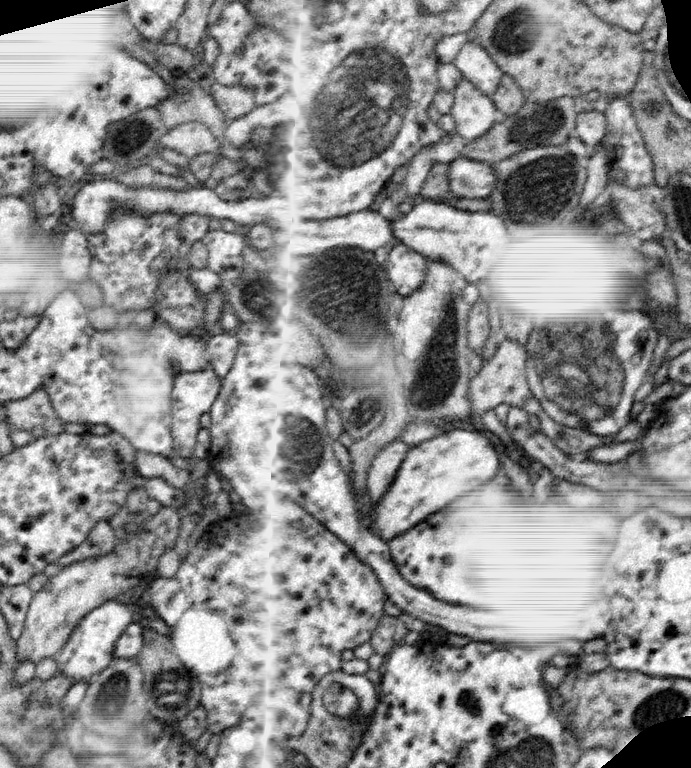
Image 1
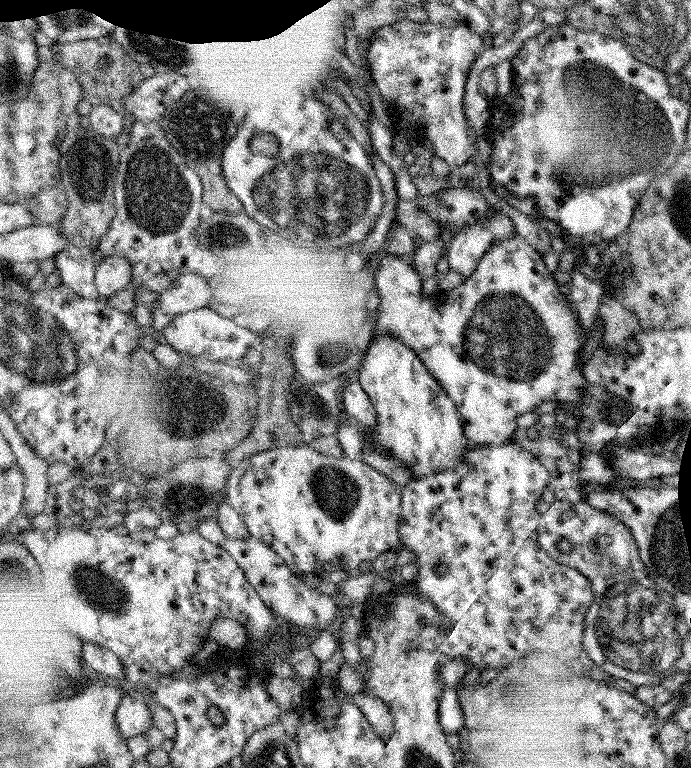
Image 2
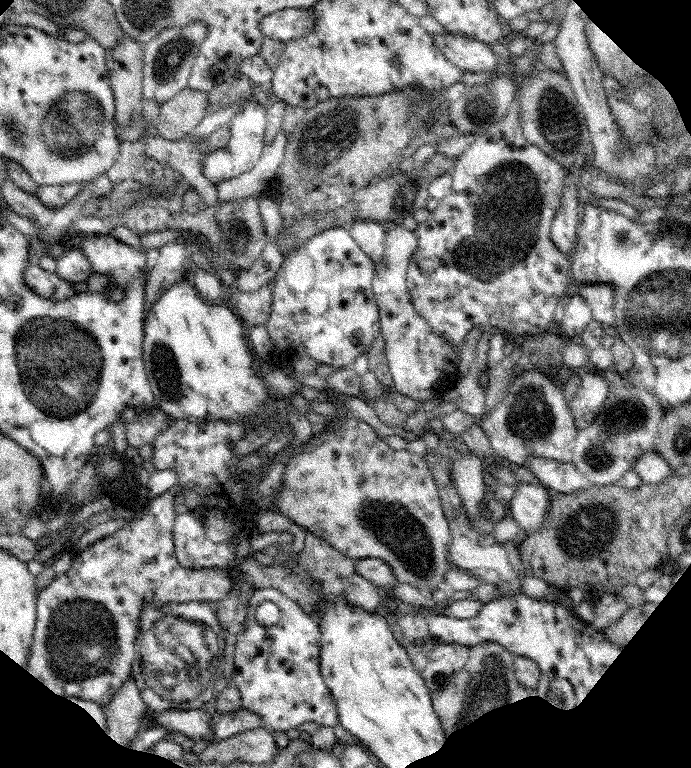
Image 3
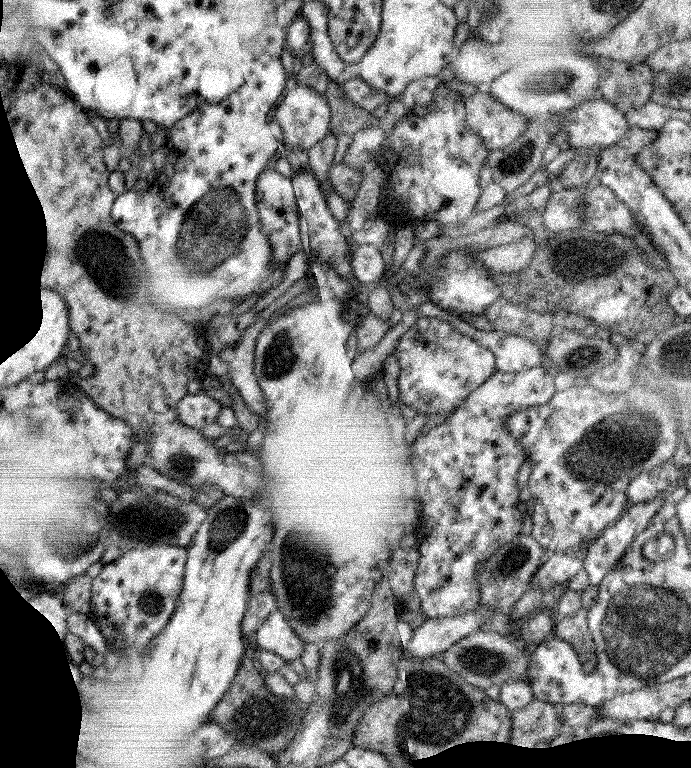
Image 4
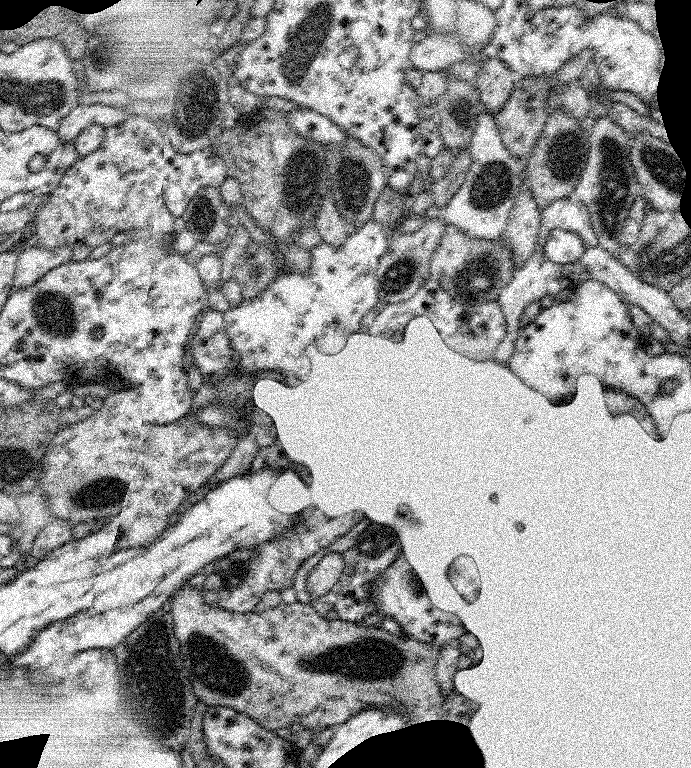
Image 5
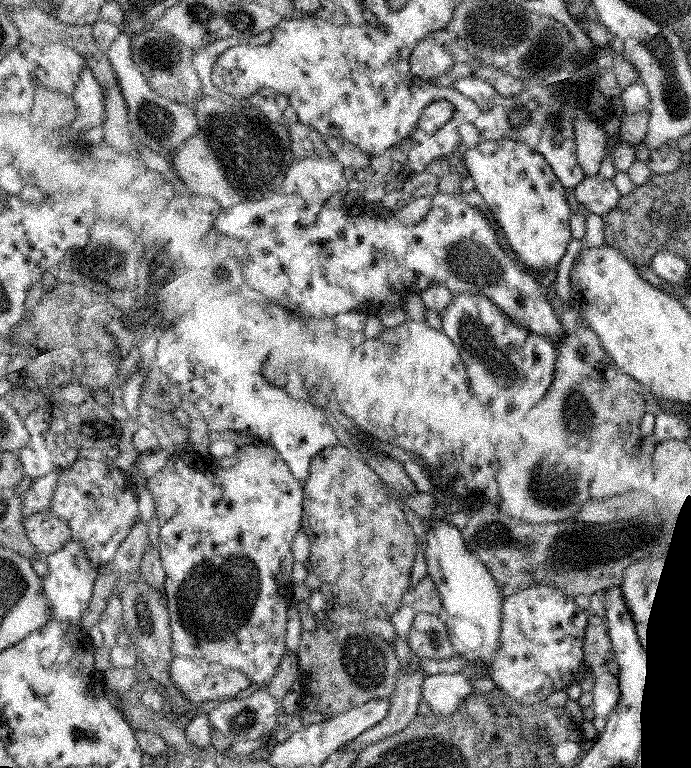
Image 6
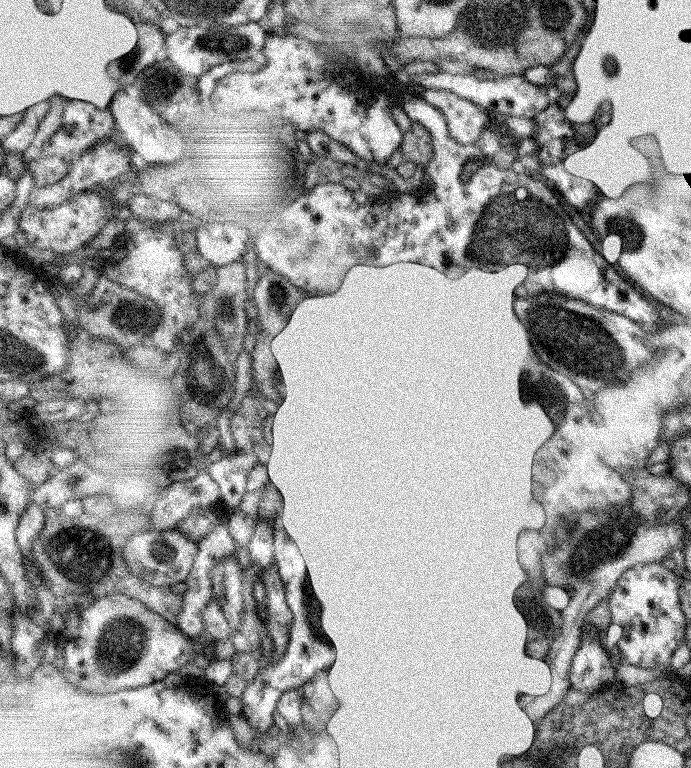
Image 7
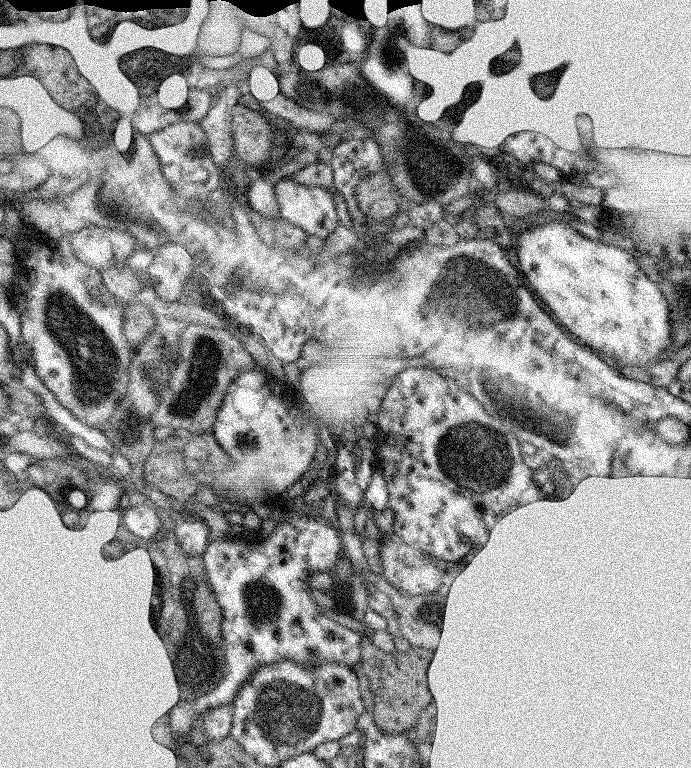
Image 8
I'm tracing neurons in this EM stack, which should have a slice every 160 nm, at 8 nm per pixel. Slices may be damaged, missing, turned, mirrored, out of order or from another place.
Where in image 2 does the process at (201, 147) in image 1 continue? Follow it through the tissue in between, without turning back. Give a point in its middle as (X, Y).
(34, 471)

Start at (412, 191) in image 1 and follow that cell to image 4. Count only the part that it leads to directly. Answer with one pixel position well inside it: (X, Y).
(653, 117)

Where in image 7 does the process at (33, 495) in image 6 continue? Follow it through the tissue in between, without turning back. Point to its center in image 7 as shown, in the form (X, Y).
(171, 503)

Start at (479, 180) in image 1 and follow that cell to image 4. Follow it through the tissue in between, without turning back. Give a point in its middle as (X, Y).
(618, 167)

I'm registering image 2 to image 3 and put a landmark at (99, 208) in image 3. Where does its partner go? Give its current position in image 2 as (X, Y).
(359, 270)

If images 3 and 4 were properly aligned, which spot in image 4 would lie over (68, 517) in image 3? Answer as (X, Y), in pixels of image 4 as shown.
(110, 349)

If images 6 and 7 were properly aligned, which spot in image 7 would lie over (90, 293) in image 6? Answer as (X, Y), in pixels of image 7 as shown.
(139, 343)

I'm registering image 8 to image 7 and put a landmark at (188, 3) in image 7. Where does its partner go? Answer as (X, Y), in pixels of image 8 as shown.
(134, 71)

